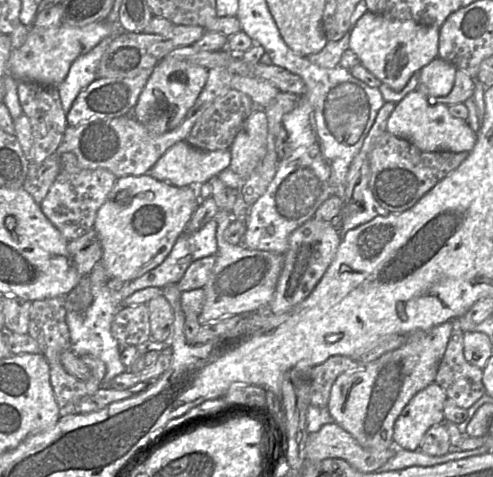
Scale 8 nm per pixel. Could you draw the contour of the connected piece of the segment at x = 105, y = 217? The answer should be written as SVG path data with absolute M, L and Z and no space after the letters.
M148 174L118 178L106 201L98 210L93 226L102 246L101 263L108 277L130 282L160 265L178 237L185 232L188 222L199 205L200 199L193 187L176 187Z

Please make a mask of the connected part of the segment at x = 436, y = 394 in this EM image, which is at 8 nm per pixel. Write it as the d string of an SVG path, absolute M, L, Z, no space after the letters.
M436 381L417 392L395 422L394 445L407 450L419 449L427 430L445 421L446 399L446 392Z

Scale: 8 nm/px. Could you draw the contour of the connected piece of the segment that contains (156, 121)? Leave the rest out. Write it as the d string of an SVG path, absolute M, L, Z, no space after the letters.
M175 58L162 59L153 69L131 115L150 133L173 130L185 118L206 84L208 69Z

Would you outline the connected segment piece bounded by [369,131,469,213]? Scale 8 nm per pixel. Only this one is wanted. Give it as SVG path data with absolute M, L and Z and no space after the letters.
M386 131L376 141L370 154L369 188L379 204L390 213L403 212L454 171L468 154L467 152L421 151L409 140Z

